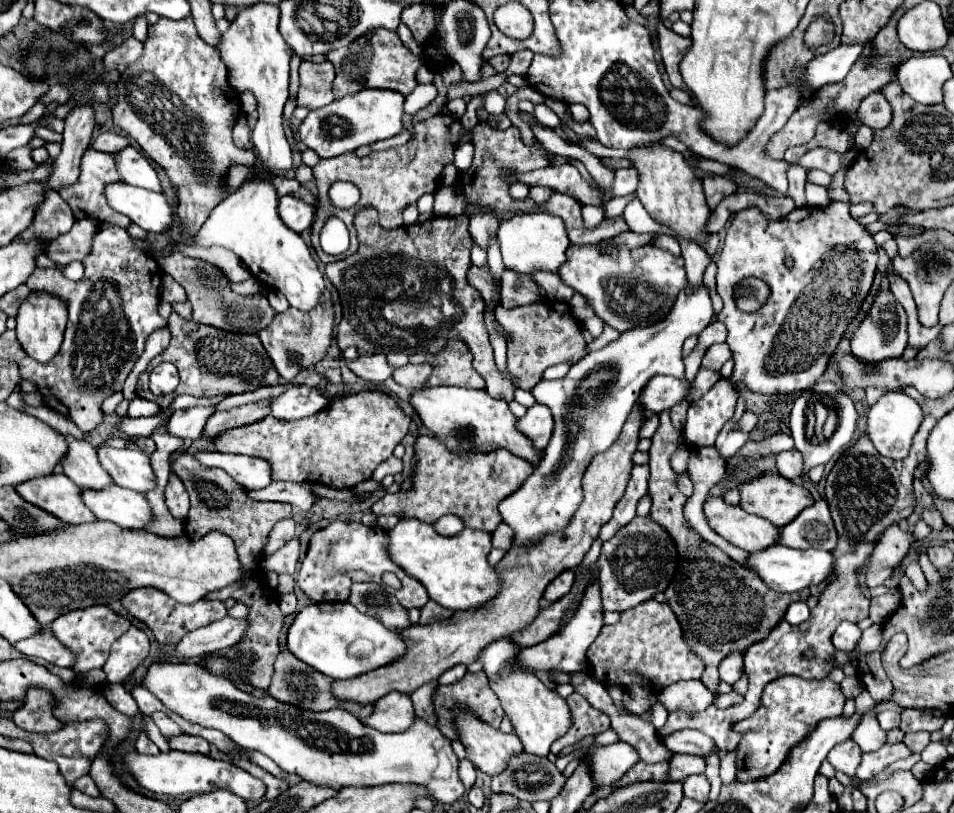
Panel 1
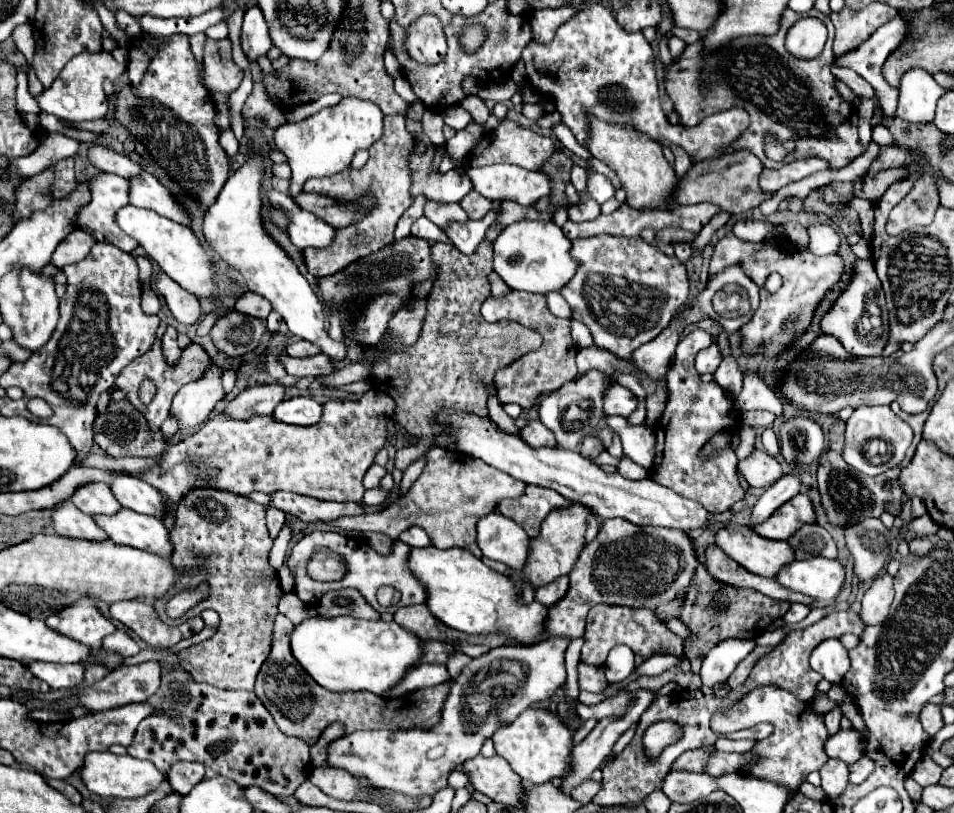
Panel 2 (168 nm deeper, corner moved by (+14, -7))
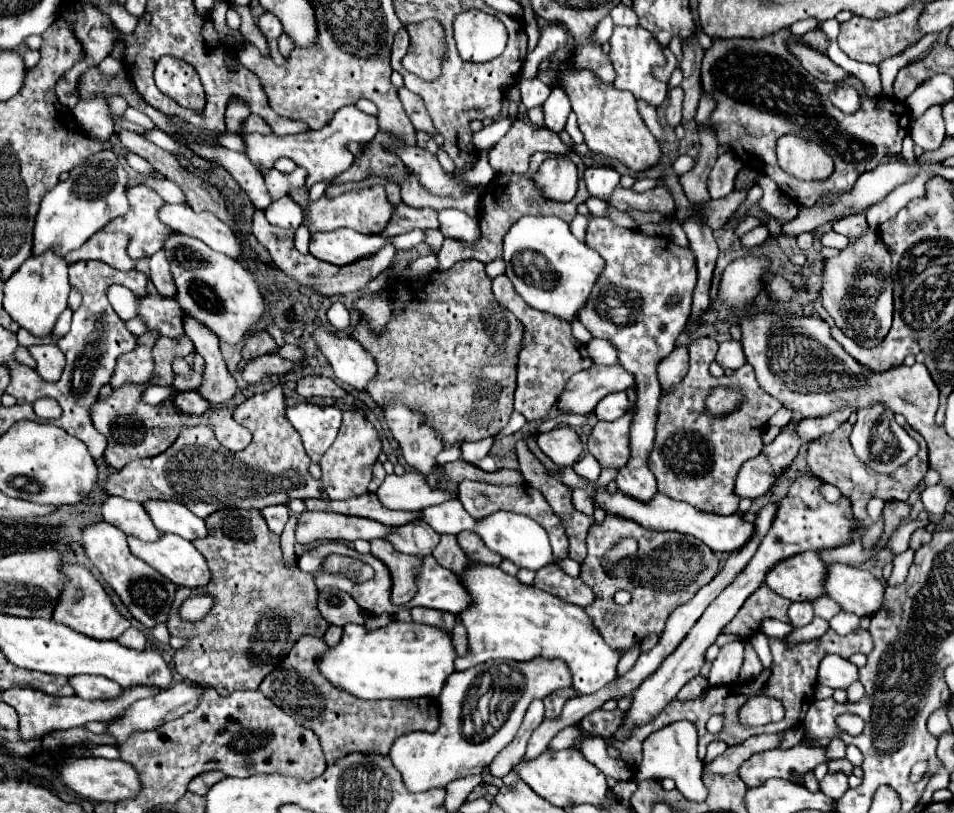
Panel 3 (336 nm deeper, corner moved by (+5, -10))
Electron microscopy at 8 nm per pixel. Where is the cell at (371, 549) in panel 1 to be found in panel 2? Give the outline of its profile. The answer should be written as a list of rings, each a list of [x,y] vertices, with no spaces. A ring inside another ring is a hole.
[[[312,531],[312,533],[308,533],[306,537],[302,537],[302,539],[294,545],[294,549],[292,549],[292,553],[290,553],[286,563],[288,563],[290,571],[294,573],[294,593],[296,593],[306,605],[316,607],[316,605],[320,603],[322,593],[328,593],[328,591],[332,591],[332,589],[352,587],[352,589],[358,589],[358,591],[370,601],[370,605],[372,605],[378,613],[390,612],[394,614],[400,607],[424,603],[424,589],[422,589],[422,585],[416,581],[416,577],[412,577],[410,569],[406,567],[408,551],[410,551],[410,547],[408,547],[406,543],[402,543],[400,539],[394,541],[392,551],[390,551],[388,555],[382,555],[382,553],[376,553],[372,547],[368,547],[368,543],[366,543],[364,539],[362,539],[362,545],[360,545],[358,539],[350,541],[348,537],[344,537],[344,535],[340,535],[340,533]],[[314,549],[330,549],[330,551],[334,551],[334,553],[338,553],[338,555],[344,557],[346,573],[344,573],[344,577],[342,577],[340,581],[320,583],[320,581],[310,579],[310,575],[306,573],[306,565],[308,565],[310,557],[314,555]],[[382,585],[390,585],[390,587],[394,587],[394,589],[398,589],[398,591],[402,593],[402,598],[397,605],[387,608],[378,605],[378,601],[376,601],[376,591],[378,591],[378,587],[382,587]]]

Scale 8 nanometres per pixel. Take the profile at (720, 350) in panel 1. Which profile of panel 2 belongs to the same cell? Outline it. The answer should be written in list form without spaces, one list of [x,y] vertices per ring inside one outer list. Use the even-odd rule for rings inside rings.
[[[714,343],[696,355],[696,371],[698,373],[714,373],[720,363],[722,363],[722,353],[720,353],[718,345],[714,345]]]

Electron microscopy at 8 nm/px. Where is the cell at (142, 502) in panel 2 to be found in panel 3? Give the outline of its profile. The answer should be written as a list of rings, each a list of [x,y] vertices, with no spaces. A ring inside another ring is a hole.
[[[149,500],[143,504],[153,520],[153,524],[165,534],[177,534],[185,540],[197,540],[207,536],[205,520],[191,514],[183,504],[163,502],[163,500]]]

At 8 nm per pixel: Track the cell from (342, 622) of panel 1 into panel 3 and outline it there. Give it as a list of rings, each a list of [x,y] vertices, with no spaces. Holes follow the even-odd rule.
[[[393,620],[375,632],[367,632],[361,624],[347,624],[343,630],[341,644],[319,658],[319,670],[331,684],[363,700],[423,696],[435,700],[449,674],[455,672],[457,652],[451,632],[443,628]]]

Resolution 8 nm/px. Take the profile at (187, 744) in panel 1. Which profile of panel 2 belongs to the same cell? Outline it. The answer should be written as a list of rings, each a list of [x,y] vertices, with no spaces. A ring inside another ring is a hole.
[[[178,761],[168,769],[168,779],[174,791],[186,795],[204,779],[204,765],[196,761]]]

